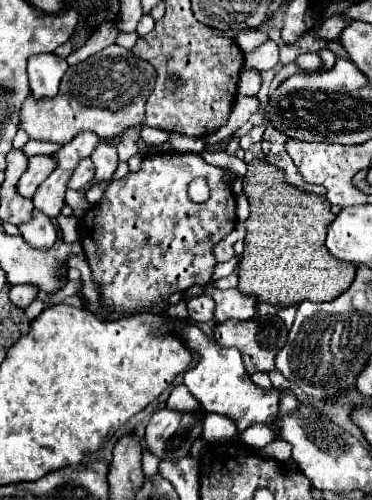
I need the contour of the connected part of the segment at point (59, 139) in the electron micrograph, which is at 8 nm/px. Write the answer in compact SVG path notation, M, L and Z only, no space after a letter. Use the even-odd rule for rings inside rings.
M118 44L104 48L82 64L70 66L62 78L58 96L50 100L34 100L30 94L20 108L20 128L32 140L66 144L78 132L88 130L100 138L118 136L126 126L140 126L146 98L150 96L150 80L154 88L156 70L136 58L130 50Z

